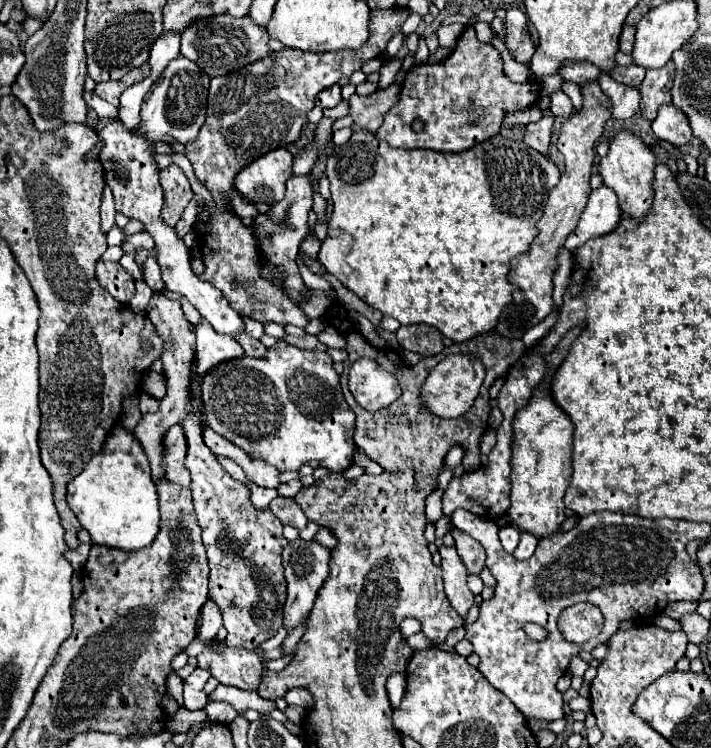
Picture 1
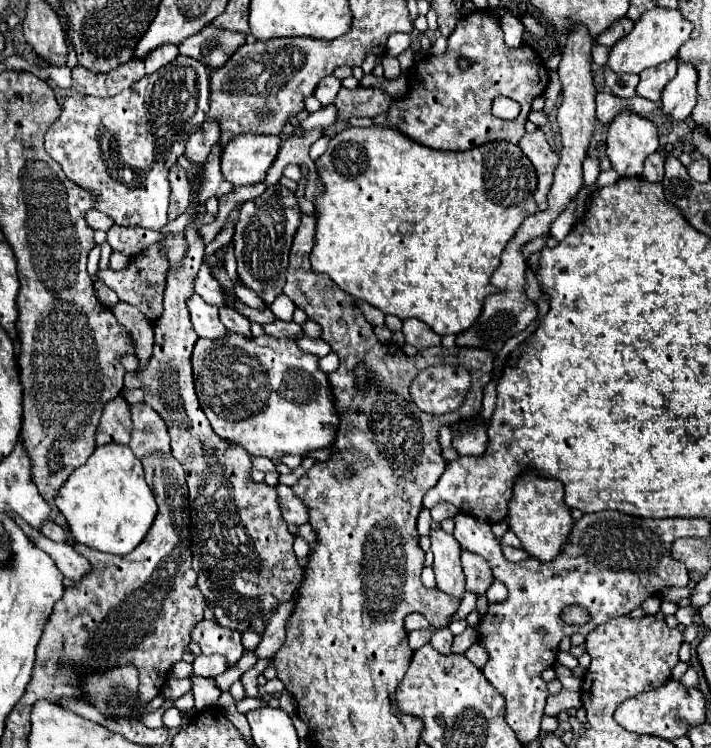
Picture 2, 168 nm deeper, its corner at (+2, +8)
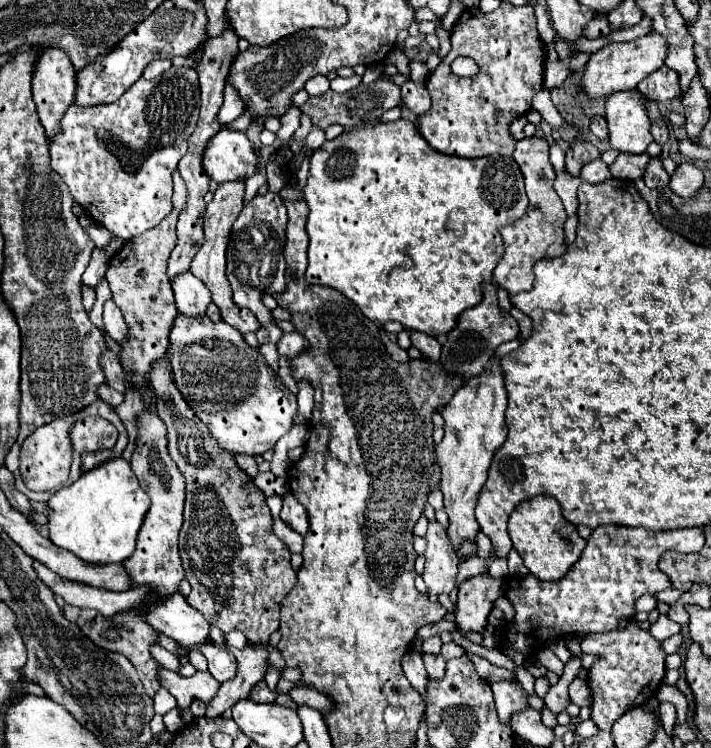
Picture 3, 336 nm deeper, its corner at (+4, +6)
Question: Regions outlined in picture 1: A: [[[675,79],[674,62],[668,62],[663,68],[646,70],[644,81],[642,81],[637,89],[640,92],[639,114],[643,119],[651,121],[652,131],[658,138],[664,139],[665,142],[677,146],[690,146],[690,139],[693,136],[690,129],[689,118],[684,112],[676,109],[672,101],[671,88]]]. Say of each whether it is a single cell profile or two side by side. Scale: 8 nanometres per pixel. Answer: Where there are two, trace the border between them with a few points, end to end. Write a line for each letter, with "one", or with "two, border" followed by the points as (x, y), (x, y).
A: two, border (672, 103), (662, 103), (657, 108), (653, 121)

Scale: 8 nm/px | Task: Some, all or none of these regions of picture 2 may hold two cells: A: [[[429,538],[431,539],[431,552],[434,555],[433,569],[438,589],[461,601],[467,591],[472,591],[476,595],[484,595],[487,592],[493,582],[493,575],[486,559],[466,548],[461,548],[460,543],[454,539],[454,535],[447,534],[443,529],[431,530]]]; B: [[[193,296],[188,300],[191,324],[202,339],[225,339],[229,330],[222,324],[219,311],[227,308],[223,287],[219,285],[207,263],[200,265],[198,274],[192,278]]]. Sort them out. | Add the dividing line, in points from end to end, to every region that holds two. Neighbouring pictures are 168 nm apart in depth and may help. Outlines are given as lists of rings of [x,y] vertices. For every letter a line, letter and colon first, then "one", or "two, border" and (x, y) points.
A: two, border (461, 548), (460, 564), (464, 575), (466, 591)
B: two, border (194, 293), (197, 293), (205, 301), (219, 309)

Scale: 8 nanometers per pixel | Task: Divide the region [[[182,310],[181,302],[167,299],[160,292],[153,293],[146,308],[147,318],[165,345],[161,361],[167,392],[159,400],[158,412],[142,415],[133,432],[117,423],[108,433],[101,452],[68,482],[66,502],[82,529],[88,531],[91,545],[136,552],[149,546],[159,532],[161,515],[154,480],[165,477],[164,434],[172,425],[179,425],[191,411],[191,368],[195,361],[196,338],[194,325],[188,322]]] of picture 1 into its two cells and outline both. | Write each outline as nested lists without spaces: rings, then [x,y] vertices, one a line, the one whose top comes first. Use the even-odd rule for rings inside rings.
[[[160,292],[153,293],[146,308],[147,318],[152,321],[158,336],[164,341],[165,348],[163,348],[161,361],[164,367],[163,374],[167,392],[162,394],[159,400],[158,412],[142,415],[142,419],[137,424],[137,427],[134,428],[133,434],[146,453],[153,480],[165,477],[163,465],[165,432],[169,431],[172,425],[179,425],[180,420],[183,420],[187,416],[188,411],[191,411],[191,368],[192,363],[195,361],[196,338],[194,325],[188,322],[182,310],[181,302],[177,299],[167,299]]]
[[[120,422],[108,433],[101,452],[97,452],[84,466],[82,472],[68,482],[66,502],[78,518],[82,529],[88,531],[91,545],[105,546],[123,552],[136,552],[149,546],[159,532],[161,515],[150,463],[133,432],[128,431]]]

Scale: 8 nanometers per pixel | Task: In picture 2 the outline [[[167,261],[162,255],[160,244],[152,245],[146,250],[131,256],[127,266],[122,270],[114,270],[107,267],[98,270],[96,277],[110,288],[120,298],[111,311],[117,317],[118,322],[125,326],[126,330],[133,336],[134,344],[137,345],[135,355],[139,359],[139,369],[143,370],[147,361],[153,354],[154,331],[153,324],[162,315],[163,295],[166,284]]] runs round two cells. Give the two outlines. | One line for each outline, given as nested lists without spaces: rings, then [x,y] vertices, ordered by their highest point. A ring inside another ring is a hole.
[[[160,244],[152,245],[146,250],[131,256],[127,266],[122,270],[114,270],[107,267],[103,270],[98,270],[96,277],[110,288],[120,298],[120,301],[128,302],[133,306],[138,306],[141,312],[146,315],[146,318],[154,324],[163,311],[163,295],[166,284],[167,261],[162,255]]]
[[[118,302],[115,306],[112,306],[111,311],[117,317],[118,322],[121,322],[133,336],[134,344],[137,345],[135,355],[139,359],[138,370],[143,370],[153,354],[155,341],[153,324],[138,306],[133,306],[128,302]]]

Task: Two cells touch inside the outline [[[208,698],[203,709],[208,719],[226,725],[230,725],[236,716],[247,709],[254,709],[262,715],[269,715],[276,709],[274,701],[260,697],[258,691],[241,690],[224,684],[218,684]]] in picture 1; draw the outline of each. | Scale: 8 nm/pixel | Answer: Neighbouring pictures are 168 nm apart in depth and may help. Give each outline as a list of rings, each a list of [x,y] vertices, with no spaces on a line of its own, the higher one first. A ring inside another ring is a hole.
[[[218,684],[216,690],[208,698],[209,701],[229,703],[238,715],[242,715],[247,709],[254,709],[262,715],[269,715],[276,709],[274,701],[260,697],[258,691],[241,690],[241,688],[224,684]]]
[[[209,701],[206,708],[203,709],[211,722],[221,722],[221,724],[230,725],[238,713],[232,705],[225,702]]]

